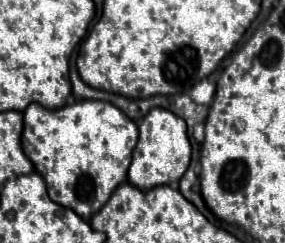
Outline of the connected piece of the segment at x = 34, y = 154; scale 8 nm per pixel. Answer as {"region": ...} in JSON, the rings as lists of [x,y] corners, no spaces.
{"region":[[[76,101],[60,109],[46,109],[38,103],[30,103],[24,115],[22,149],[26,157],[34,163],[34,169],[42,175],[48,197],[76,211],[84,221],[88,221],[104,203],[110,199],[112,191],[126,181],[132,149],[138,143],[138,127],[130,117],[126,117],[118,107],[108,101]]]}

